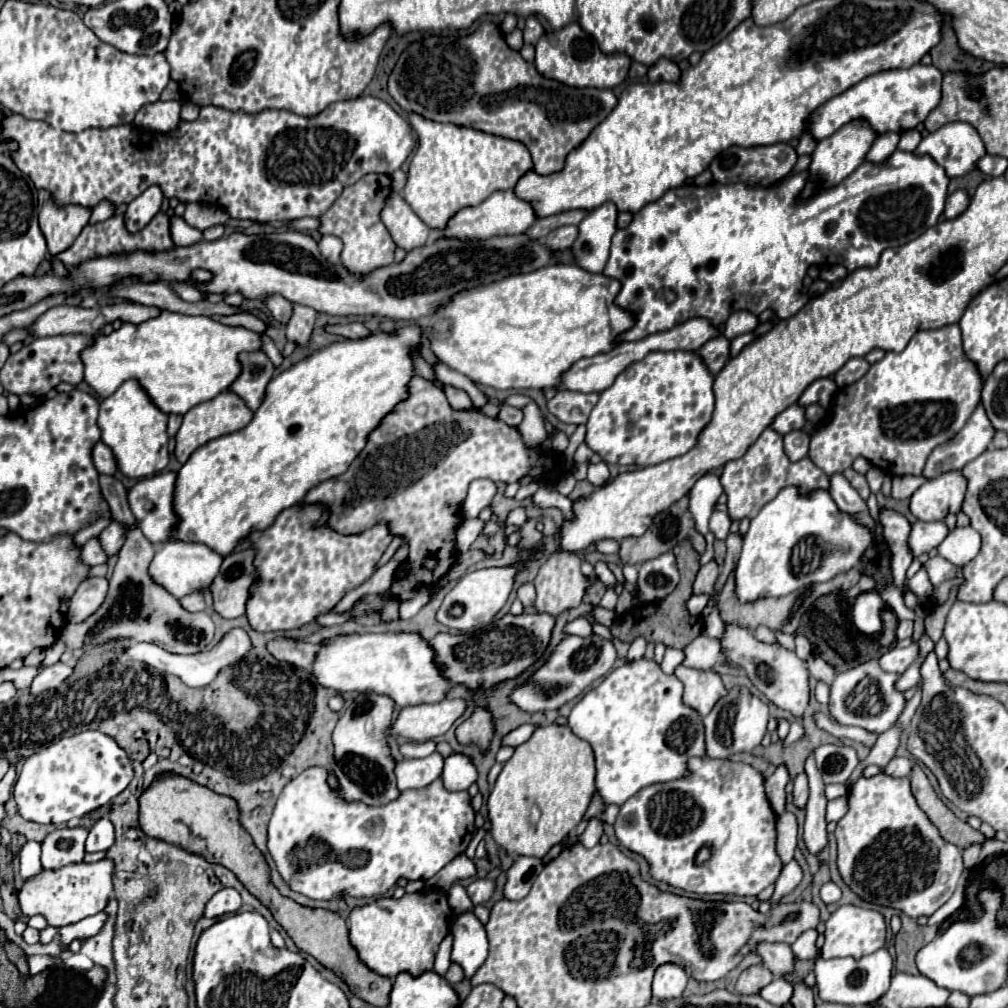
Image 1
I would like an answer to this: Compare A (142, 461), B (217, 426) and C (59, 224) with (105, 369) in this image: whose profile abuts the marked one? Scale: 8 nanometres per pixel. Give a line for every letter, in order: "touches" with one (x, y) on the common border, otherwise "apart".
A: touches (144, 389)
B: touches (205, 401)
C: apart

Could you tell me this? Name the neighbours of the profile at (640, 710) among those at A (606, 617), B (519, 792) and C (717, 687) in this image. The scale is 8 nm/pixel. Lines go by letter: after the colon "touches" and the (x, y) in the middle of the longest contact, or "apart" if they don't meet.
A: apart
B: touches (592, 751)
C: touches (683, 699)

